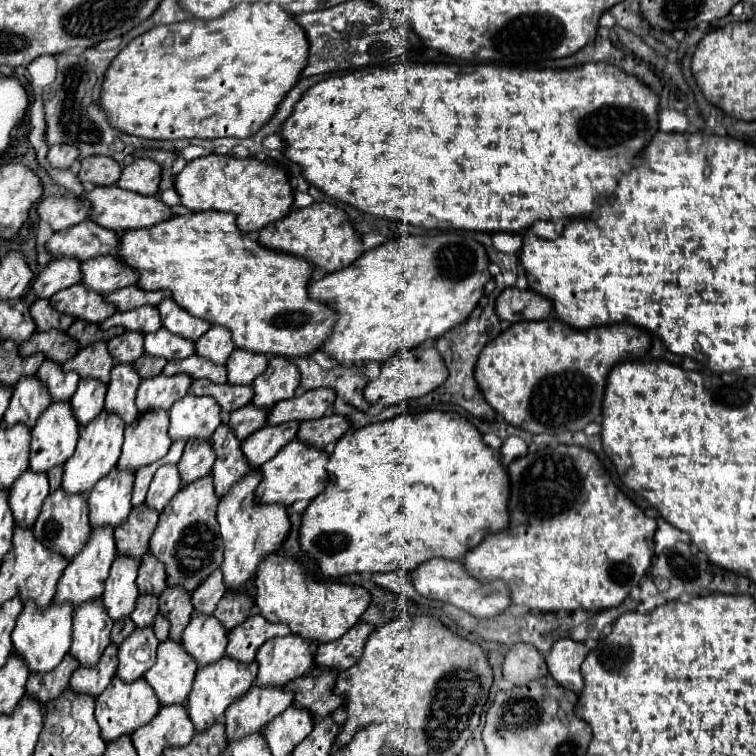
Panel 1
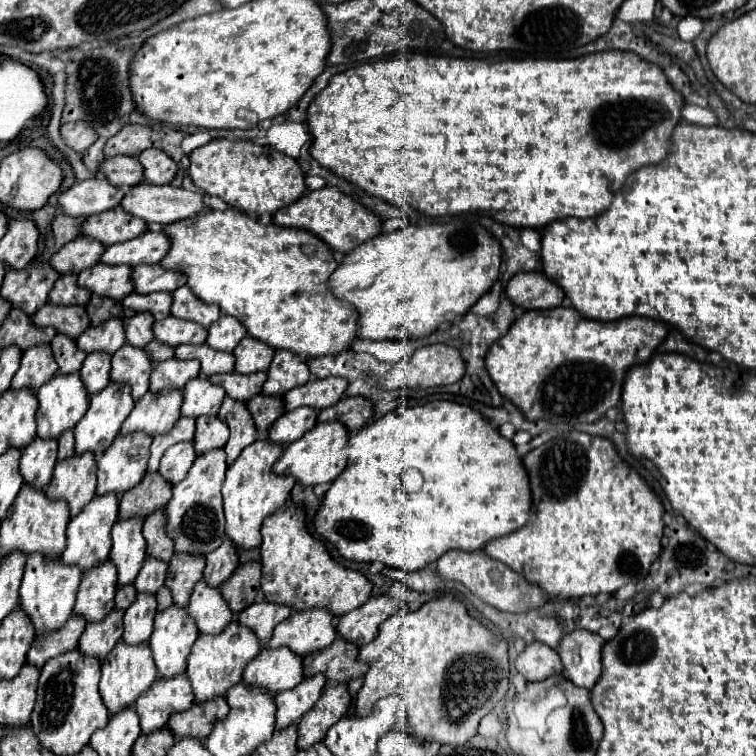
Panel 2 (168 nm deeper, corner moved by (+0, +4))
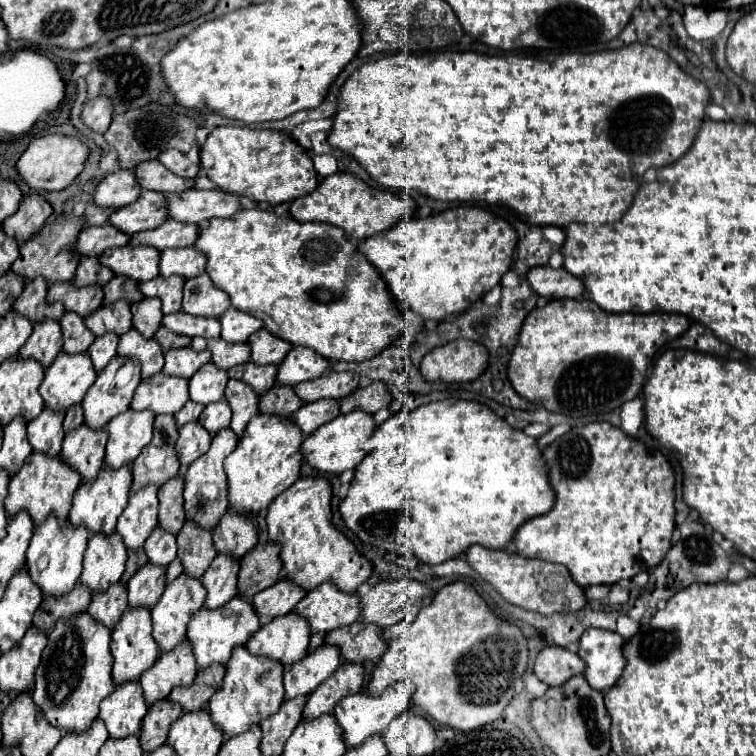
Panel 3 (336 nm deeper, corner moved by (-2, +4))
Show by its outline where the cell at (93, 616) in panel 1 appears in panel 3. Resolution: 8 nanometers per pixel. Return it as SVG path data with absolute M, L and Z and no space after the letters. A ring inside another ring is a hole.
M90 535L84 553L84 571L80 581L94 593L106 591L118 583L126 565L126 547L120 535Z

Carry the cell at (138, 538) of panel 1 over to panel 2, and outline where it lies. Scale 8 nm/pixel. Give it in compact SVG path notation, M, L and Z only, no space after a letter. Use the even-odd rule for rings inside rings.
M148 473L142 483L130 491L126 491L126 495L122 495L120 499L120 521L126 519L134 519L134 517L142 517L146 519L148 515L152 515L154 511L166 507L166 503L170 501L172 495L172 487L158 475L158 473Z

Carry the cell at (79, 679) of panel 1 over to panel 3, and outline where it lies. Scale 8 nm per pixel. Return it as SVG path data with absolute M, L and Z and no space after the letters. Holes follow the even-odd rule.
M120 581L120 583L114 583L112 587L108 587L108 591L94 595L92 603L88 607L88 613L96 621L104 623L106 627L114 627L126 607L128 607L128 587Z

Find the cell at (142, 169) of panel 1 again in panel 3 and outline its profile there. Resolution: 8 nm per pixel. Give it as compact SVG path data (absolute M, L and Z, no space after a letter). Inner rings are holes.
M164 151L160 157L158 157L158 161L162 163L162 165L166 165L170 171L174 171L176 175L180 175L180 177L196 177L198 175L198 165L192 165L190 161L188 161L188 157L184 155L184 153L180 153L180 151Z

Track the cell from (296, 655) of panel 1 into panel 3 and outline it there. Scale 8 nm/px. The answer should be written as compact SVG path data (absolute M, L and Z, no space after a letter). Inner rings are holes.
M326 581L308 591L294 611L308 619L312 633L332 631L360 617L360 597L358 593L344 593L334 583Z

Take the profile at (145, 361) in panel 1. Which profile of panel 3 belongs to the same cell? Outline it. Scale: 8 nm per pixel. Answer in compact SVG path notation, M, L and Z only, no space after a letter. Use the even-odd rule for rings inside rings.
M164 325L156 331L154 337L156 337L156 341L160 341L160 345L164 347L164 351L168 351L168 349L178 349L178 347L188 347L190 341L192 341L192 337L174 335L174 333L168 331Z

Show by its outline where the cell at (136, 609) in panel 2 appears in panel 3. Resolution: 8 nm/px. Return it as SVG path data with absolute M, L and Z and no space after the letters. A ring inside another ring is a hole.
M146 563L144 567L140 567L140 571L136 571L136 575L132 575L132 581L128 581L130 605L144 605L152 609L158 603L164 587L166 569L154 563Z

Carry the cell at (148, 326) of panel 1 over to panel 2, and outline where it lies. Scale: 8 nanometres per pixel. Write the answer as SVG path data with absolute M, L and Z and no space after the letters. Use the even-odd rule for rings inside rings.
M130 293L126 295L126 299L122 299L122 307L132 309L134 313L152 313L156 321L162 321L166 319L166 315L170 315L170 293Z

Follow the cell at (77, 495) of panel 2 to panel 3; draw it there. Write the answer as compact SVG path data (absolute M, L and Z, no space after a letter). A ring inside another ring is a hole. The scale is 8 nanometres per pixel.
M82 423L78 429L66 433L60 455L68 465L78 469L82 481L90 481L98 475L100 467L104 465L106 443L108 431L104 427L92 429Z

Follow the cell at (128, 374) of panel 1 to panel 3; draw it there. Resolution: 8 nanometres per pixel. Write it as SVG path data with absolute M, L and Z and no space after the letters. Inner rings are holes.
M130 329L120 337L118 355L140 359L142 379L162 371L164 367L164 349L160 347L160 343L156 343L156 339L144 339L144 335L140 335L136 329Z

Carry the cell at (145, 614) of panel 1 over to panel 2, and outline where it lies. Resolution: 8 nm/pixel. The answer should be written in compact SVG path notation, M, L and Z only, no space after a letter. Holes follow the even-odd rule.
M146 557L142 571L138 573L134 587L138 593L148 593L154 595L162 585L164 585L164 577L166 577L166 569L168 565L158 561L158 559L150 559Z

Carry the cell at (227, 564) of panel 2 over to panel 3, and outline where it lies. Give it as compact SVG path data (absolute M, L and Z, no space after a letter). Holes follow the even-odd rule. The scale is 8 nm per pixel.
M228 509L214 531L216 551L242 557L256 543L258 543L258 525L254 517L240 515L234 509Z

